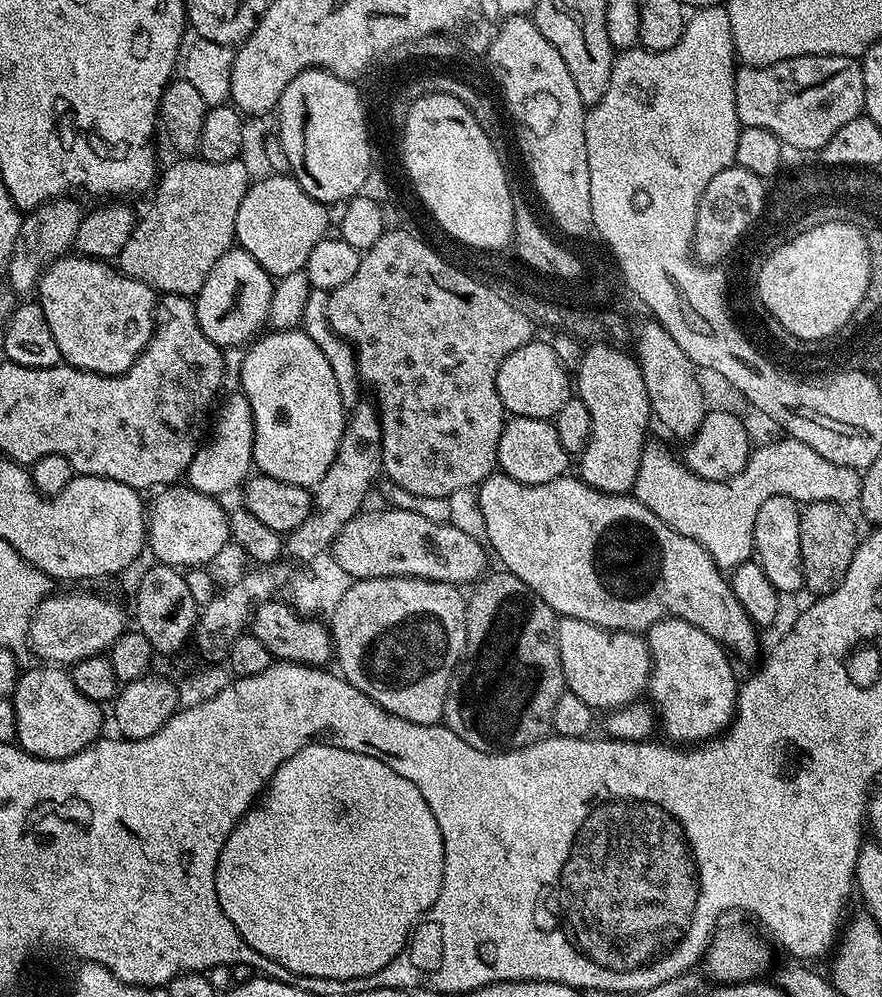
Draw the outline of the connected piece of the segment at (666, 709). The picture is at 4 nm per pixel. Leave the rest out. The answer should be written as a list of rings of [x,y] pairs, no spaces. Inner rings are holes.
[[[669,618],[653,624],[646,633],[648,651],[652,653],[652,674],[648,678],[647,695],[658,713],[658,724],[669,741],[680,746],[692,746],[697,742],[719,736],[736,715],[738,679],[732,673],[729,653],[706,630],[690,626],[690,622]]]

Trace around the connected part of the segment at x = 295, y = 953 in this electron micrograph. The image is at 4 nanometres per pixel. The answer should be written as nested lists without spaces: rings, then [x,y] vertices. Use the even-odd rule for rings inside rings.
[[[311,744],[298,750],[298,754],[286,758],[282,766],[278,766],[278,770],[268,781],[262,795],[240,817],[230,838],[226,838],[222,846],[222,854],[218,854],[214,886],[226,918],[230,918],[234,930],[238,930],[240,937],[251,948],[258,950],[258,954],[270,958],[270,962],[278,962],[278,966],[299,976],[353,980],[378,974],[382,966],[390,966],[390,962],[398,958],[398,954],[408,944],[424,913],[432,909],[434,902],[438,902],[443,877],[442,830],[438,830],[438,822],[434,814],[430,814],[430,806],[426,806],[426,798],[422,798],[422,790],[418,790],[418,786],[414,786],[410,778],[402,778],[402,774],[390,770],[386,762],[378,762],[378,758],[370,758],[370,754],[358,754],[354,750],[342,750],[338,746],[329,744]]]

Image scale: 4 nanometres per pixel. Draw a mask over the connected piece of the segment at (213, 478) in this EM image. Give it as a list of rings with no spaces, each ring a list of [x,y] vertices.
[[[233,392],[233,396],[224,405],[219,405],[220,417],[217,418],[216,425],[214,420],[210,435],[201,443],[188,467],[186,480],[195,492],[221,494],[220,492],[228,492],[231,488],[239,489],[253,471],[254,422],[250,402],[244,397],[243,392]]]

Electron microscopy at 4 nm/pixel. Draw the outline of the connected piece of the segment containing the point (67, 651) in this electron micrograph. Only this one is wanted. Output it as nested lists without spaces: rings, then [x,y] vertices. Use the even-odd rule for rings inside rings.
[[[64,592],[61,596],[50,594],[36,608],[34,618],[30,622],[28,631],[28,644],[38,655],[41,661],[52,666],[71,666],[78,663],[82,658],[90,658],[107,653],[113,642],[129,627],[130,616],[124,613],[120,604],[107,600],[104,596],[95,596],[92,592]]]

